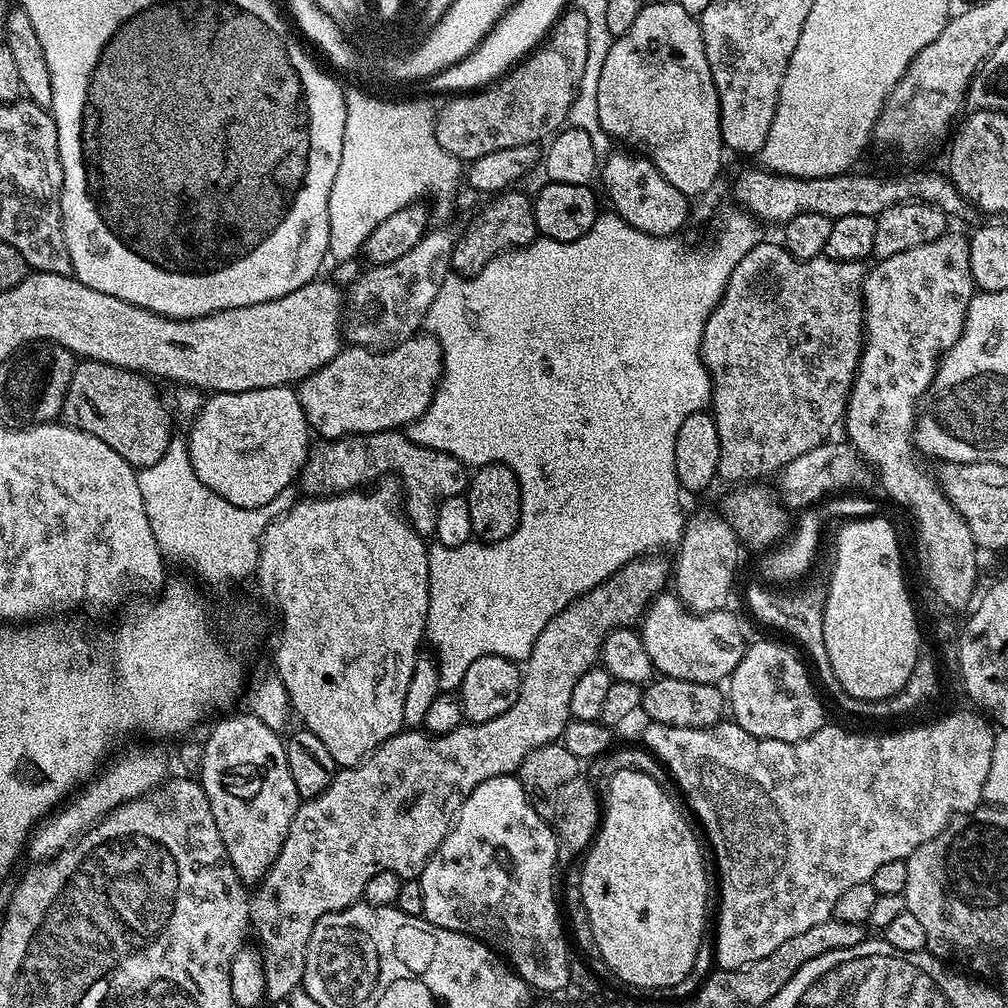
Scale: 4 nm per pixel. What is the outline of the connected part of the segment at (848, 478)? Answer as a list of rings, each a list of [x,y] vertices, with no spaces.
[[[825,442],[819,444],[814,450],[806,450],[806,454],[798,454],[794,462],[790,462],[785,468],[781,468],[778,473],[780,479],[780,492],[778,488],[778,499],[785,508],[789,510],[803,510],[817,505],[837,494],[852,494],[857,490],[855,488],[864,488],[868,483],[873,483],[874,472],[867,460],[847,442],[841,444],[832,444]]]

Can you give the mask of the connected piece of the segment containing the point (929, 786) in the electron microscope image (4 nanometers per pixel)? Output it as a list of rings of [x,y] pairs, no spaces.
[[[971,711],[952,712],[933,724],[920,724],[917,728],[904,728],[901,732],[888,732],[885,736],[863,736],[860,732],[847,732],[832,722],[826,722],[818,731],[810,734],[810,738],[802,738],[793,744],[758,738],[734,722],[721,722],[712,728],[679,728],[645,723],[643,747],[667,768],[675,787],[684,791],[716,855],[716,868],[720,871],[720,917],[716,920],[714,960],[720,968],[745,968],[747,964],[758,962],[758,958],[766,958],[766,954],[774,954],[782,942],[811,930],[813,926],[818,926],[818,922],[832,919],[834,902],[838,902],[839,896],[850,890],[850,886],[869,883],[874,870],[878,870],[882,862],[907,860],[911,852],[933,840],[954,817],[981,807],[986,774],[990,774],[990,762],[994,754],[996,732],[979,711]]]

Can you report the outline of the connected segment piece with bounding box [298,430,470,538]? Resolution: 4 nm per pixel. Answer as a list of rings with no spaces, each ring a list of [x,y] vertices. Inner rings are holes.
[[[400,430],[316,443],[309,447],[308,461],[298,474],[299,487],[304,487],[309,497],[334,496],[337,492],[371,486],[387,476],[395,478],[402,489],[403,511],[412,529],[425,538],[435,537],[441,502],[451,496],[465,495],[468,490],[470,472],[462,461],[433,448],[418,446]]]

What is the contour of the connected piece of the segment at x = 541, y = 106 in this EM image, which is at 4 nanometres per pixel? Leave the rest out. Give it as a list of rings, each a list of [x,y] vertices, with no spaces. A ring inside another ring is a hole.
[[[575,6],[561,12],[542,43],[548,48],[542,58],[534,60],[533,50],[507,73],[508,84],[518,84],[518,90],[514,90],[514,94],[526,96],[526,100],[520,98],[518,108],[512,108],[508,112],[498,110],[506,108],[506,104],[498,98],[498,94],[482,95],[486,94],[486,86],[445,99],[448,101],[438,108],[434,116],[438,146],[442,146],[442,150],[462,162],[471,162],[482,158],[482,154],[506,150],[506,146],[539,145],[560,131],[568,119],[568,111],[586,70],[586,53],[590,43],[590,26],[586,23],[586,14],[582,14]],[[536,78],[550,78],[550,82],[548,86],[546,82],[536,84]]]

